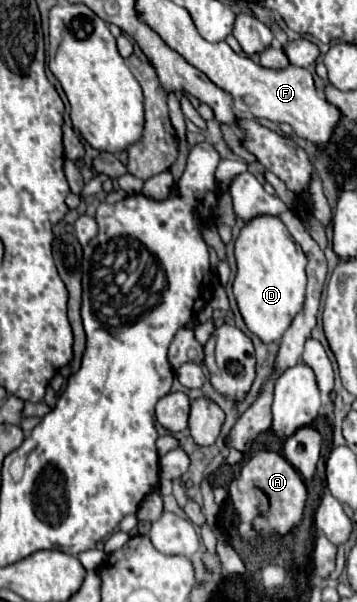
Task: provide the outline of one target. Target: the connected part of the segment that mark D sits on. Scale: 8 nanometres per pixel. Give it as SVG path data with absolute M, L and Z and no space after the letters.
M258 215L240 229L234 245L236 253L236 279L234 297L244 317L246 327L264 343L276 341L290 327L294 315L302 309L306 289L306 255L292 239L280 217Z

